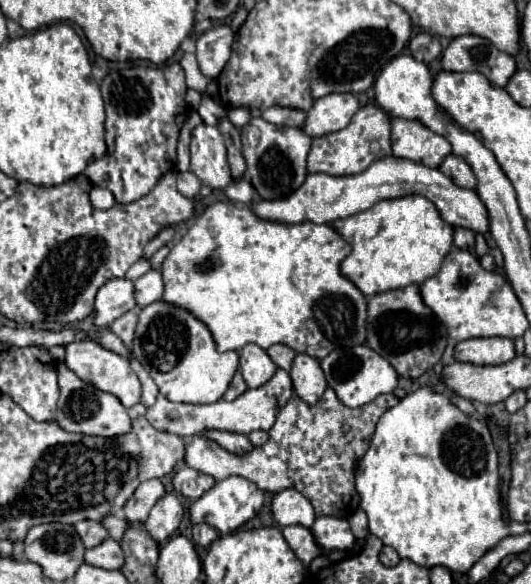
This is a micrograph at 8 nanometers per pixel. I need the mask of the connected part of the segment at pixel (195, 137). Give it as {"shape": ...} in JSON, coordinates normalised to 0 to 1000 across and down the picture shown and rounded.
{"shape":[[[373,212],[362,223],[358,291],[395,322],[418,325],[437,312],[422,236],[407,216]]]}

